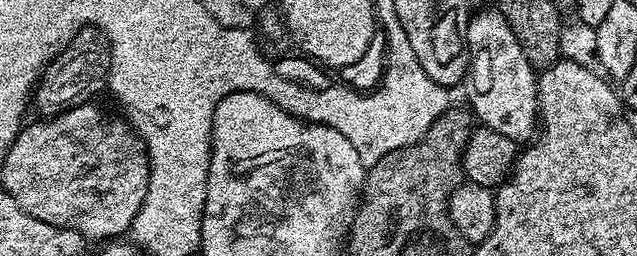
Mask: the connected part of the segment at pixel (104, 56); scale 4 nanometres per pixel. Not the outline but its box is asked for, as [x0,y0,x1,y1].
[34,26,112,116]

